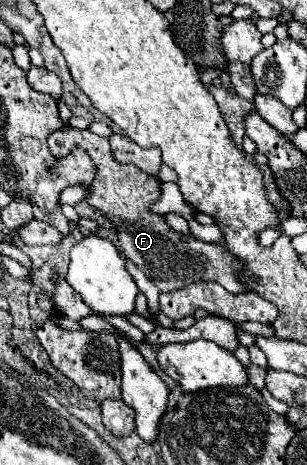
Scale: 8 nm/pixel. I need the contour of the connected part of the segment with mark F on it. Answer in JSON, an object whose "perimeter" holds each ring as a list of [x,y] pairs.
{"perimeter":[[[64,127],[48,137],[48,147],[54,157],[70,155],[74,147],[84,149],[96,167],[96,177],[88,187],[86,201],[96,211],[102,211],[104,217],[114,225],[118,233],[120,251],[126,259],[130,259],[144,275],[154,281],[154,285],[168,293],[174,289],[182,289],[186,285],[192,285],[194,281],[216,281],[230,293],[246,293],[244,285],[238,283],[240,275],[240,261],[234,259],[222,245],[218,243],[206,243],[202,239],[196,239],[192,233],[176,233],[166,225],[164,215],[156,215],[150,211],[150,205],[160,199],[160,183],[156,177],[148,175],[134,165],[120,165],[114,161],[110,153],[110,145],[106,137],[90,135],[88,129],[72,129]]]}

